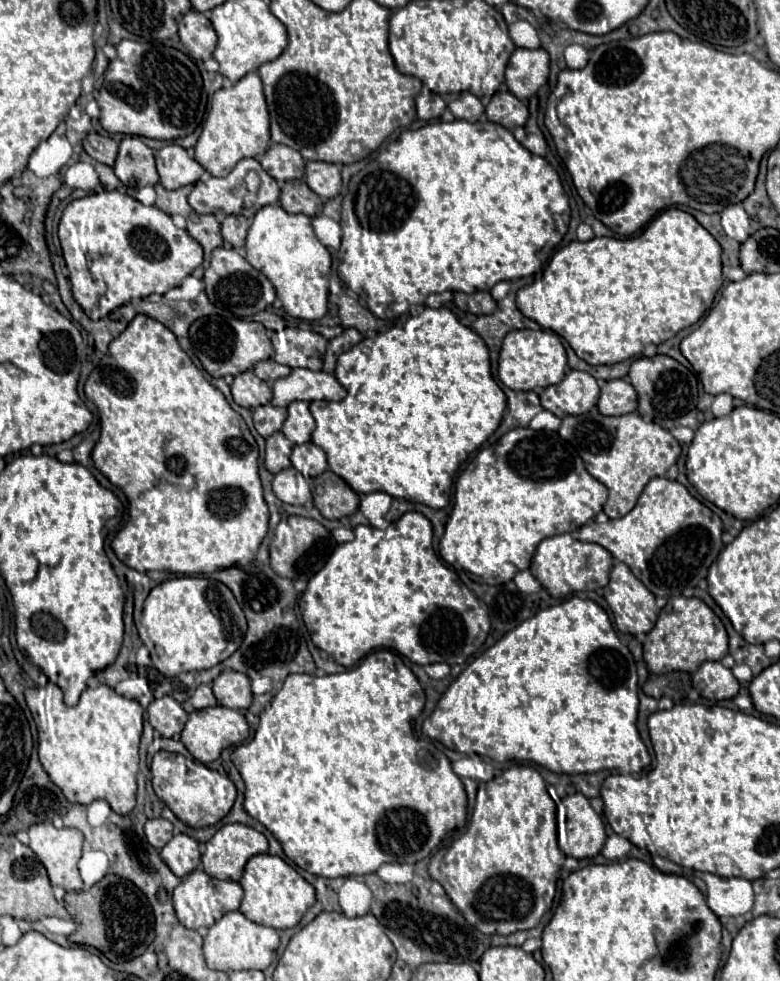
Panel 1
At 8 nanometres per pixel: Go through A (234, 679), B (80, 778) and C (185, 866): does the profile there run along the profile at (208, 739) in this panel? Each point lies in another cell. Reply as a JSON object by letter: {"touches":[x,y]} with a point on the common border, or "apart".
{"A":{"touches":[230,708]},"B":"apart","C":"apart"}

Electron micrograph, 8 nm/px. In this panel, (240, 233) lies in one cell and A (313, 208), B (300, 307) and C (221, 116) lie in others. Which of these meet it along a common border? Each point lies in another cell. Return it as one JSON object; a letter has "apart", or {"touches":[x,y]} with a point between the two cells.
{"A":"apart","B":{"touches":[247,234]},"C":"apart"}

